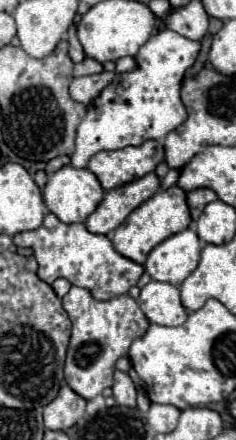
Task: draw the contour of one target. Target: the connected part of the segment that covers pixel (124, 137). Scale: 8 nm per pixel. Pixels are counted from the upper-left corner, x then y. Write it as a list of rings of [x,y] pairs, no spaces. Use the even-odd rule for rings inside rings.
[[[159,29],[151,35],[151,39],[139,49],[139,53],[135,55],[135,63],[137,67],[133,71],[121,73],[117,75],[101,93],[99,97],[95,97],[87,109],[87,115],[83,117],[83,121],[79,123],[77,129],[77,149],[71,155],[71,165],[73,167],[87,167],[87,161],[99,153],[99,151],[109,151],[109,149],[123,149],[127,145],[141,145],[147,139],[165,139],[165,135],[169,131],[173,131],[175,127],[179,127],[185,119],[187,119],[187,111],[183,107],[183,101],[179,97],[181,91],[181,83],[183,83],[183,75],[185,71],[195,63],[197,55],[201,49],[201,41],[193,41],[187,39],[171,29]]]

